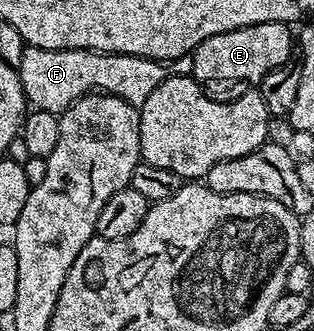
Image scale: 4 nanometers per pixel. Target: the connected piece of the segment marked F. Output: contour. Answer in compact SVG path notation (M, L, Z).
M25 47L18 66L24 99L42 112L65 112L78 98L96 93L111 94L134 105L142 105L166 75L165 65L144 56L121 56L111 52L94 52L86 48L74 50L42 50Z

